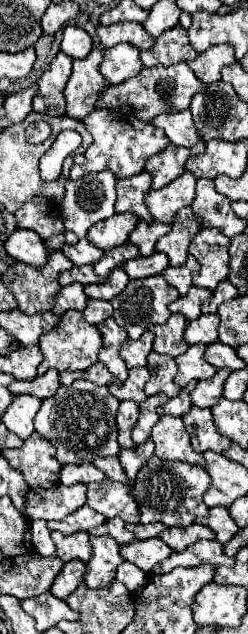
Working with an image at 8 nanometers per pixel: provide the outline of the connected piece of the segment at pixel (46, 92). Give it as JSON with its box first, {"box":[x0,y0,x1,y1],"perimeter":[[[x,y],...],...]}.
{"box":[33,53,73,117],"perimeter":[[[59,53],[51,63],[49,71],[37,81],[39,93],[33,99],[33,111],[45,113],[49,117],[59,117],[65,113],[65,97],[63,89],[71,77],[73,59],[65,53]]]}

